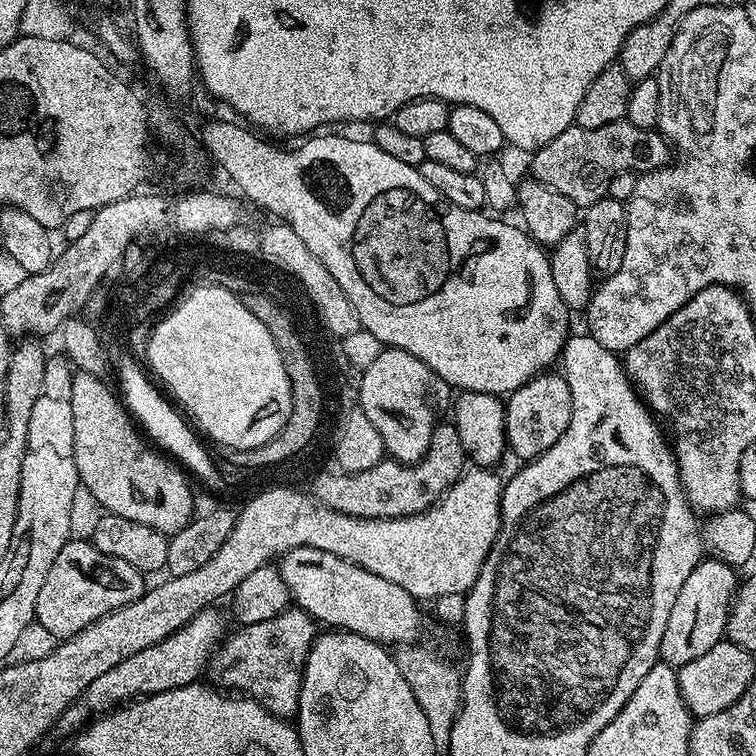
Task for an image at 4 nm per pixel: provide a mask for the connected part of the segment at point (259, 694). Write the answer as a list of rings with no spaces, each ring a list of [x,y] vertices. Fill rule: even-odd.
[[[289,606],[266,622],[235,629],[216,649],[210,661],[210,676],[221,689],[257,700],[267,712],[292,718],[300,711],[300,683],[304,663],[318,635],[317,621],[298,606]]]

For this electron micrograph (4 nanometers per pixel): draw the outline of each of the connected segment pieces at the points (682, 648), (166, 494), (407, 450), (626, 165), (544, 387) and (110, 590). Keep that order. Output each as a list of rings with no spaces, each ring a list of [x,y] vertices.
[[[705,558],[698,567],[690,570],[690,578],[682,582],[674,606],[670,606],[670,622],[666,622],[666,634],[662,634],[660,660],[679,670],[686,662],[702,658],[710,646],[725,639],[724,627],[728,611],[732,609],[732,597],[738,587],[737,569],[719,558]]]
[[[77,371],[72,378],[74,458],[78,466],[83,491],[85,493],[88,491],[104,507],[105,513],[130,518],[130,522],[142,522],[142,526],[150,526],[165,534],[182,530],[194,516],[192,488],[188,485],[189,477],[175,463],[169,462],[170,464],[167,464],[168,460],[159,451],[153,450],[154,452],[151,452],[144,445],[144,442],[146,443],[145,437],[143,435],[140,437],[136,433],[136,430],[138,431],[137,425],[122,403],[121,397],[115,391],[112,393],[103,384],[104,382],[101,377],[81,371]]]
[[[381,347],[378,358],[363,369],[360,382],[359,408],[374,422],[382,434],[384,451],[402,464],[416,464],[426,454],[430,438],[441,419],[440,411],[448,400],[450,385],[426,362],[414,358],[401,348]]]
[[[626,118],[618,122],[610,122],[610,126],[598,126],[597,128],[571,127],[562,130],[554,142],[546,142],[546,146],[537,148],[531,153],[532,172],[531,179],[550,186],[550,190],[558,190],[558,194],[563,194],[565,198],[570,198],[570,202],[576,204],[577,209],[588,208],[594,202],[605,199],[608,196],[608,187],[613,178],[620,172],[635,172],[643,174],[652,172],[655,168],[662,168],[669,163],[670,145],[659,131],[642,126],[634,126]]]
[[[545,370],[540,375],[530,378],[518,390],[508,393],[504,404],[504,439],[509,453],[520,459],[520,462],[536,460],[562,434],[566,434],[566,426],[570,426],[572,417],[572,399],[570,386],[563,375],[556,370]]]
[[[73,538],[58,553],[58,558],[54,558],[54,566],[50,566],[50,574],[46,574],[46,582],[42,582],[42,590],[38,594],[36,603],[35,623],[41,624],[50,635],[55,638],[67,638],[78,634],[86,626],[96,623],[106,614],[114,610],[124,608],[130,602],[134,602],[146,591],[145,573],[134,570],[130,562],[122,562],[122,558],[110,558],[102,554],[92,545],[91,539]]]

